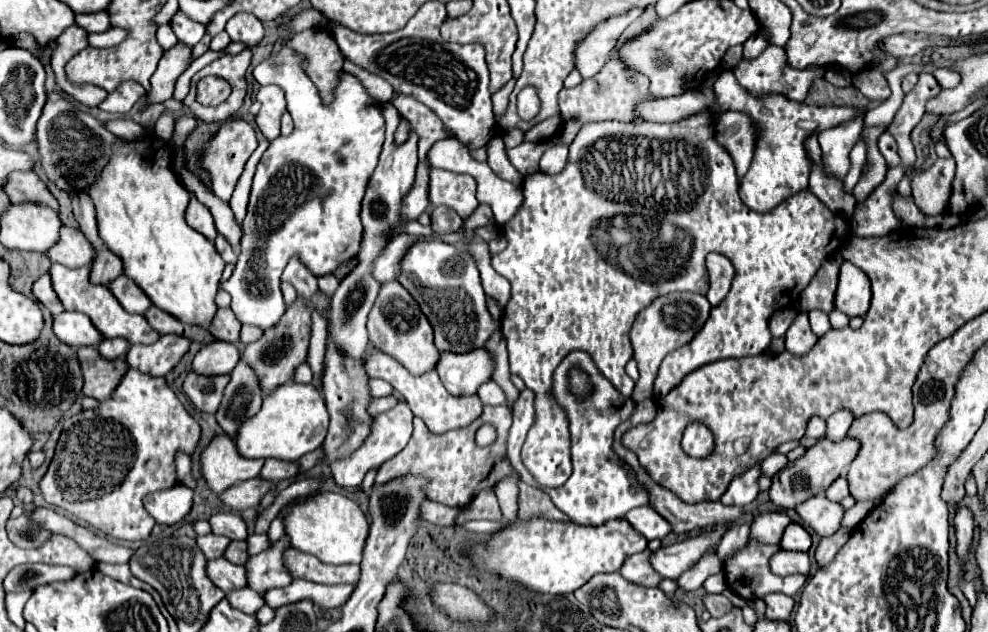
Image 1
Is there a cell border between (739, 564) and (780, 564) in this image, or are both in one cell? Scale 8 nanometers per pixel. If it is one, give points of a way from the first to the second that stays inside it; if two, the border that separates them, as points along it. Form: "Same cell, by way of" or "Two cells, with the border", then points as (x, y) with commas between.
Two cells, with the border (781, 550), (775, 552), (771, 556), (771, 560), (769, 560), (771, 572), (777, 576), (788, 576), (796, 573), (806, 575)

